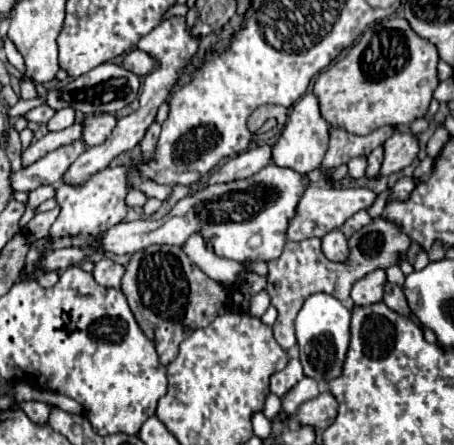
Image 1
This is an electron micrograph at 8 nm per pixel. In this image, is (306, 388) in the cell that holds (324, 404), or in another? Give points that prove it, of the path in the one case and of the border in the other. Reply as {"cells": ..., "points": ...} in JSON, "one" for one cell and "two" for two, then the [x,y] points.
{"cells":"two","points":[[290,420],[291,417],[293,417],[293,415],[297,413],[298,408],[304,402],[307,402],[312,398],[317,398],[321,394],[321,390]]}

